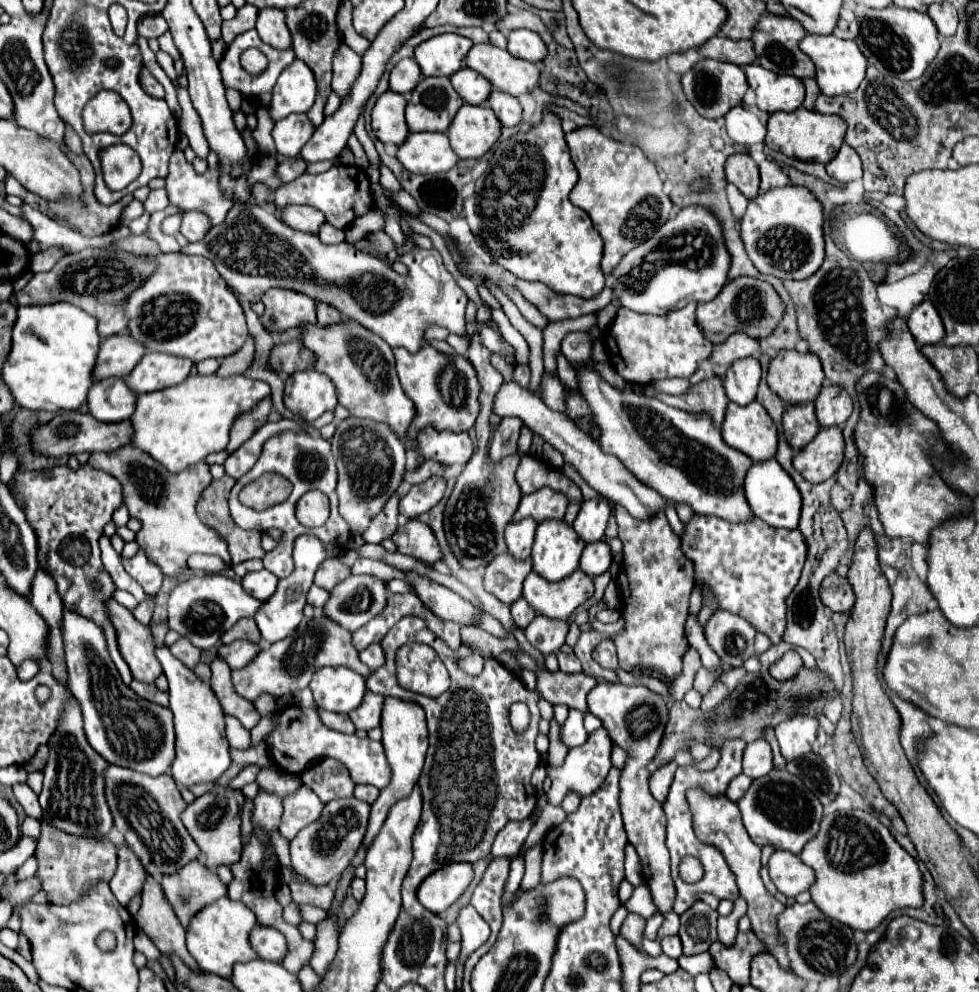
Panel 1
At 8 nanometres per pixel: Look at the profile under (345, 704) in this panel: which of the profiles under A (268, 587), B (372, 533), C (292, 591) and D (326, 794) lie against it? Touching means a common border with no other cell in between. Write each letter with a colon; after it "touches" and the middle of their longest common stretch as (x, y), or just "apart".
A: apart
B: apart
C: apart
D: apart

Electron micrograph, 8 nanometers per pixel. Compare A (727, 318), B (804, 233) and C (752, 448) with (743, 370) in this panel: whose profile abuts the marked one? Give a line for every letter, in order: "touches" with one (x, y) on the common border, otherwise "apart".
A: apart
B: apart
C: touches (741, 405)

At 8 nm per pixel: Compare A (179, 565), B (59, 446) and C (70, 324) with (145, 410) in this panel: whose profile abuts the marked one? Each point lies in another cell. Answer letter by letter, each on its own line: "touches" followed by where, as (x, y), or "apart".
A: touches (163, 464)
B: touches (132, 431)
C: apart

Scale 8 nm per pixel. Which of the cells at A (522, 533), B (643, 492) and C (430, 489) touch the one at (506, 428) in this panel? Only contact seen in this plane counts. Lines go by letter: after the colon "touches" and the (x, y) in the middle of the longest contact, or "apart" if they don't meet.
A: apart
B: touches (515, 417)
C: apart

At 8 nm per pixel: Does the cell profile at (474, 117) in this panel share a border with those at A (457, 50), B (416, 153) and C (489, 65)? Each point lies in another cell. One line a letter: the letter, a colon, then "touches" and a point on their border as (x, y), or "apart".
A: apart
B: touches (450, 146)
C: apart

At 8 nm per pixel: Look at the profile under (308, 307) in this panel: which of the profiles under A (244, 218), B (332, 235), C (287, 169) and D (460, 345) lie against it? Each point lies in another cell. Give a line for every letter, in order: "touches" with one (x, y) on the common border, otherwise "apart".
A: touches (290, 289)
B: apart
C: apart
D: apart

